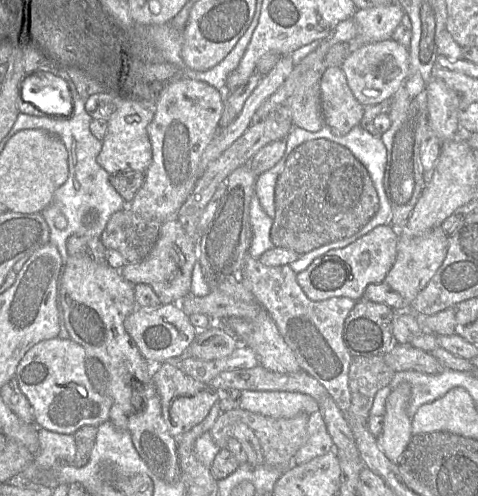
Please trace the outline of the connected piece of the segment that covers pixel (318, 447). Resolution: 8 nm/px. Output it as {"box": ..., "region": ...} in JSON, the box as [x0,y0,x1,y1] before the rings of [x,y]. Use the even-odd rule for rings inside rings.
{"box":[294,410,334,465],"region":[[[318,410],[309,414],[307,441],[295,454],[294,465],[306,463],[331,450],[334,450],[333,441],[321,412]]]}

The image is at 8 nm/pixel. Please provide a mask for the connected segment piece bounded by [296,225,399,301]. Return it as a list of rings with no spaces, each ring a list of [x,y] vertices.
[[[390,225],[375,227],[366,235],[341,249],[332,249],[316,258],[296,279],[304,293],[313,301],[332,297],[349,297],[355,301],[363,298],[369,284],[384,282],[395,262],[399,232]]]

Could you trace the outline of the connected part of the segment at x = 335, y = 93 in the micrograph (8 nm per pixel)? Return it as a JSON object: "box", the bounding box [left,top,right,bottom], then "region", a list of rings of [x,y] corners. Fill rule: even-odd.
{"box":[319,67,364,136],"region":[[[328,67],[319,81],[321,112],[326,126],[337,136],[358,126],[364,106],[354,97],[340,67]]]}

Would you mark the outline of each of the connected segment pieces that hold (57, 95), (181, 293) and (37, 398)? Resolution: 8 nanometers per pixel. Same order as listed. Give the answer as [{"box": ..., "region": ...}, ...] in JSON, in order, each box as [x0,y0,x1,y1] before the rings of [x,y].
[{"box":[20,65,72,115],"region":[[[51,65],[30,74],[24,72],[24,78],[20,82],[20,97],[46,115],[66,113],[72,108],[67,81]]]},{"box":[120,220,198,304],"region":[[[179,220],[163,222],[159,236],[150,253],[136,263],[126,263],[120,274],[132,285],[148,284],[162,304],[180,303],[190,295],[192,272],[198,261],[198,238],[190,237]]]},{"box":[16,337,112,434],"region":[[[60,337],[35,344],[16,369],[18,385],[33,408],[34,422],[39,428],[64,434],[74,434],[85,425],[97,427],[109,420],[112,398],[96,390],[88,375],[95,385],[106,386],[107,373],[100,360],[90,357],[86,368],[84,347],[71,338]]]}]

